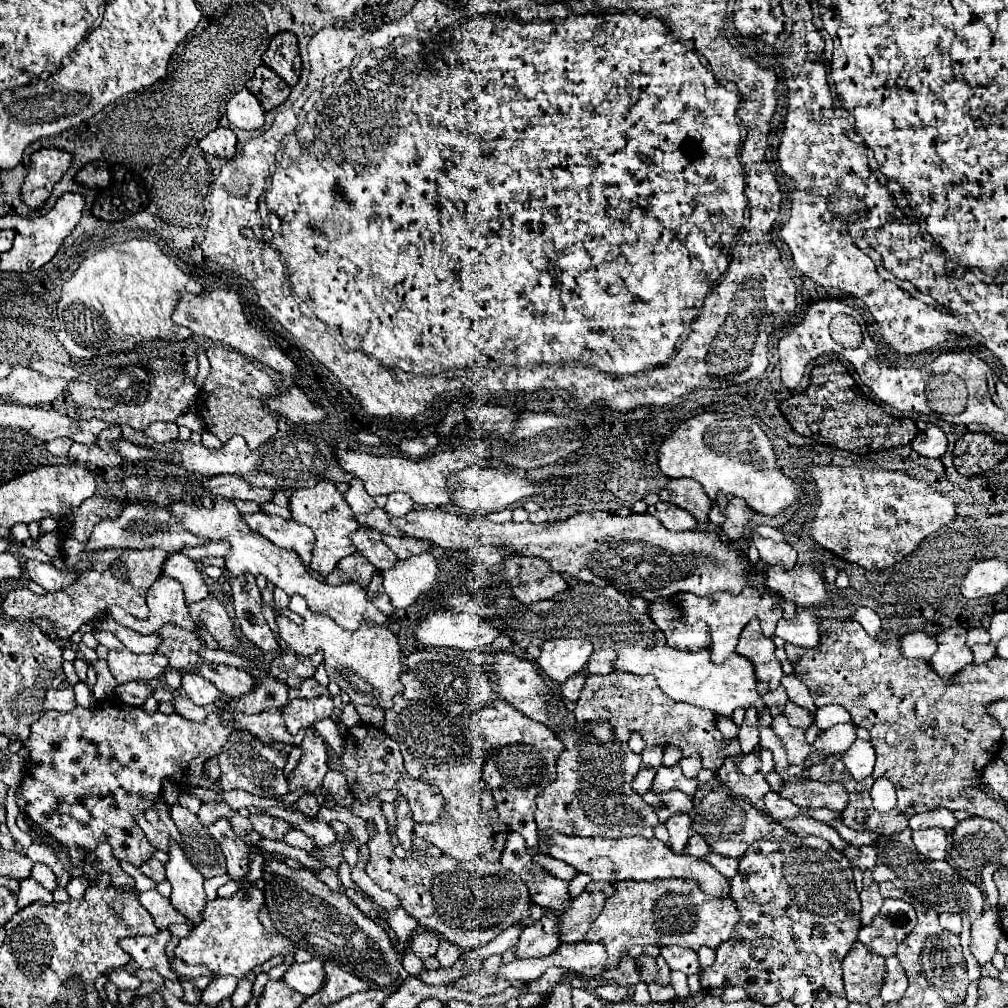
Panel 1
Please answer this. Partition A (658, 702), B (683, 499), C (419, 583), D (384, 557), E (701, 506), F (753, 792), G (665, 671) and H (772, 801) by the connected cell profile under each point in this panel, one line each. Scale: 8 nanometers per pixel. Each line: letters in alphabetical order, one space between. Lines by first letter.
A
B E
C
D
F
G
H

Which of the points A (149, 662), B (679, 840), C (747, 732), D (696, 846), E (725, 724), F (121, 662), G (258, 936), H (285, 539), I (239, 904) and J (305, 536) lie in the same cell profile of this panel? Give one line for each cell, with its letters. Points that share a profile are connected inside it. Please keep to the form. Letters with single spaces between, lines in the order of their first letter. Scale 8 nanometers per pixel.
A F
B
C
D
E
G I
H J

